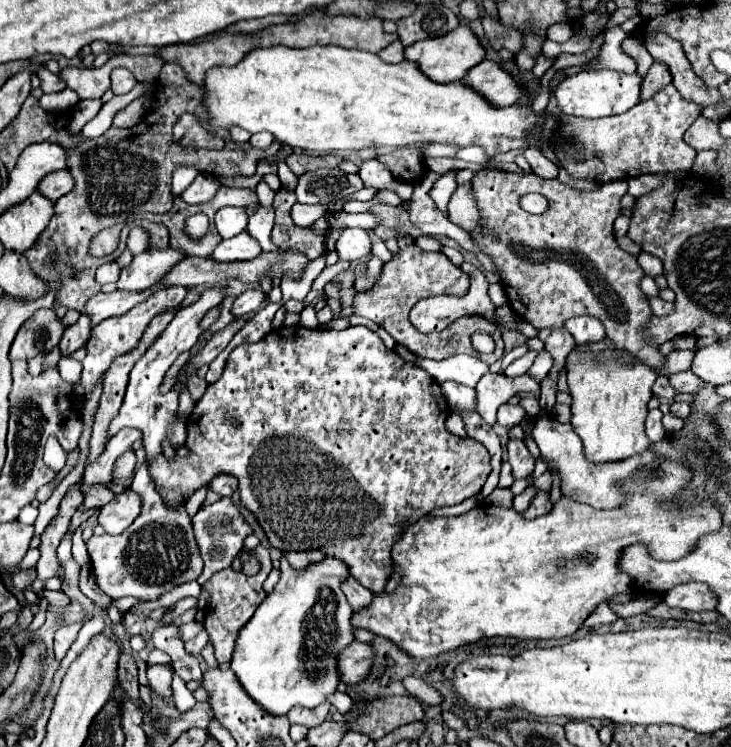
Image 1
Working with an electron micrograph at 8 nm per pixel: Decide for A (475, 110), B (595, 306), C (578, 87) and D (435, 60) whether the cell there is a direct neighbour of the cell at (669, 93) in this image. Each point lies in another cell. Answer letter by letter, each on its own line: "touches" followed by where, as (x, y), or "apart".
A: touches (562, 135)
B: touches (614, 180)
C: touches (603, 116)
D: apart

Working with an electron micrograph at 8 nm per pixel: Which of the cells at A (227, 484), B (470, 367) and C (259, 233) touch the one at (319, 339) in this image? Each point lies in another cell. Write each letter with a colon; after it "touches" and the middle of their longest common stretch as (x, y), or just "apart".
A: touches (229, 475)
B: touches (425, 371)
C: apart

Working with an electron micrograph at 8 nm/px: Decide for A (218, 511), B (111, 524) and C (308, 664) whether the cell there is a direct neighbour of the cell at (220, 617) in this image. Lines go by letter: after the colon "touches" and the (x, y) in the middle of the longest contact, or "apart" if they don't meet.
A: touches (215, 572)
B: apart
C: touches (242, 628)

